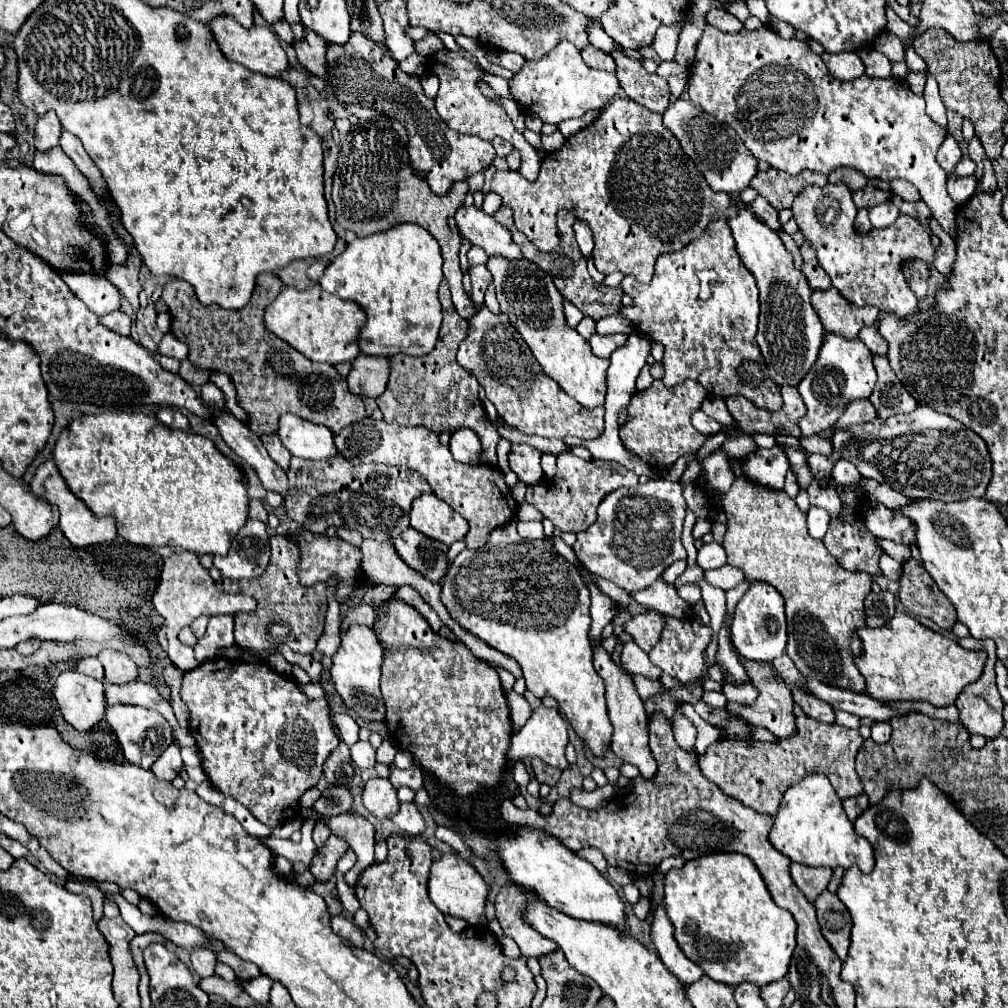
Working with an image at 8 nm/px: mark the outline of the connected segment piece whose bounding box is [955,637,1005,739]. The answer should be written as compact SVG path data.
M967 637L967 639L959 639L959 645L965 647L965 649L983 649L987 653L987 663L985 663L983 675L975 683L967 685L963 689L963 693L957 697L957 701L955 701L955 705L957 705L959 713L961 713L961 723L967 727L969 733L983 735L985 739L995 739L1005 727L1005 721L1003 721L1003 715L1001 715L1003 699L1001 699L1001 695L999 695L999 691L995 687L995 659L997 659L995 657L995 641L987 641L987 639L977 641L973 637Z

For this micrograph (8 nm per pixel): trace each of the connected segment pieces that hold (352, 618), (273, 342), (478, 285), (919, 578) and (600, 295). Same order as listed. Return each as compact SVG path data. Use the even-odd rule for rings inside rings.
M361 605L361 607L353 609L353 611L345 617L341 629L349 627L351 623L363 623L363 625L371 627L371 625L373 625L373 617L375 617L375 607L371 607L371 605Z
M275 273L257 277L257 287L245 309L221 309L217 305L201 305L193 287L183 279L171 279L163 287L161 299L171 313L173 335L189 347L189 361L207 371L227 373L237 389L237 403L249 415L247 427L255 435L273 435L283 413L293 413L301 419L323 423L333 433L365 417L363 399L349 391L347 381L333 365L313 363L279 339L265 327L265 307L275 301L283 289L283 281Z
M475 265L469 269L469 275L471 275L471 301L475 305L483 305L483 295L485 295L485 289L487 285L491 283L491 273L487 271L485 265Z
M909 557L903 563L903 575L899 583L899 599L911 615L927 617L941 629L951 629L955 625L957 615L953 605L949 605L947 597L937 589L935 581L919 561Z
M501 207L493 217L495 217L501 225L507 225L507 229L509 229L511 235L513 235L513 241L521 247L523 257L529 259L529 261L533 261L535 265L539 265L545 273L549 273L549 275L553 277L553 283L557 285L559 293L561 293L567 301L571 301L575 307L579 307L587 317L599 321L599 319L603 319L603 317L613 315L613 313L619 311L619 307L621 307L621 297L623 297L623 289L621 289L621 287L607 287L607 285L603 285L603 283L595 283L593 277L589 275L585 257L581 255L581 251L579 251L579 247L577 247L577 241L575 241L575 231L573 231L575 217L573 217L573 213L569 213L569 211L559 211L561 243L559 243L553 251L547 251L547 253L539 251L521 231L517 231L517 227L515 227L515 223L513 223L513 213L511 213L511 209Z

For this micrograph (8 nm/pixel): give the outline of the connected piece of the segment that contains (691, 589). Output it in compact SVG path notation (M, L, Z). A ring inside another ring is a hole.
M685 585L685 587L679 589L679 597L681 597L687 605L693 607L695 603L701 601L701 591L699 591L699 587L695 587L695 585Z

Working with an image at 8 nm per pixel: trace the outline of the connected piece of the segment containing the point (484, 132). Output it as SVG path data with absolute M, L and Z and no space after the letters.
M443 49L435 55L429 57L427 61L427 67L439 77L441 81L441 87L439 87L439 93L435 97L435 105L437 105L437 113L441 115L441 119L449 125L449 129L453 131L459 131L463 135L477 135L485 141L491 141L493 137L503 137L507 139L509 143L513 143L513 147L521 153L521 167L519 167L519 173L529 179L529 181L535 181L537 179L537 173L539 173L539 167L541 167L541 159L537 155L537 151L525 141L525 137L513 127L511 119L507 117L507 113L493 101L487 101L479 89L475 87L475 83L479 81L479 69L469 63L467 59L459 57L457 53L453 51L447 51L445 49L445 55L443 55Z

